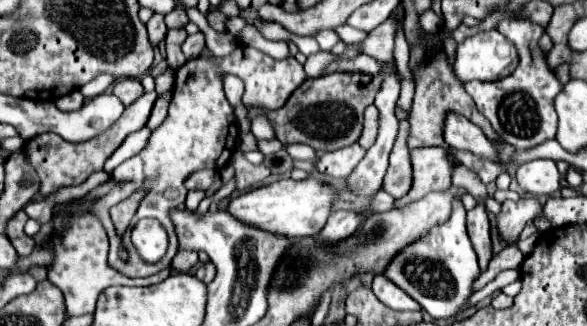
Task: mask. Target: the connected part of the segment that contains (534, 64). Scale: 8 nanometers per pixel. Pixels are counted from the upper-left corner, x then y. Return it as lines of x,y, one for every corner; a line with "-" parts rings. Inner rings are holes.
502,19
498,21
496,29
514,43
520,63
514,73
500,81
490,83
466,83
466,93
474,99
478,111
490,121
494,131
500,135
500,139
516,149
530,149
534,145
540,145
546,139
552,139
556,135
556,111
552,105
552,99
562,91
562,83
554,75
554,71
546,63
546,53
540,49
538,41
544,33
544,29
538,23
532,21
518,21
518,19

